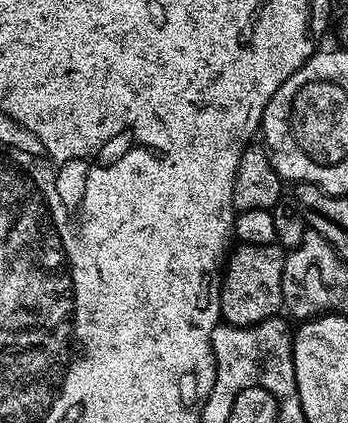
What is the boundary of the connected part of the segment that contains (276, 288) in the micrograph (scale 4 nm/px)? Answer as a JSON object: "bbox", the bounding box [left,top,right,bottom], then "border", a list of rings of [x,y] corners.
{"bbox":[219,244,284,325],"border":[[[240,244],[239,250],[232,252],[225,262],[219,283],[219,315],[228,325],[256,325],[268,321],[283,309],[283,274],[284,250],[278,244],[274,245],[245,245]]]}

